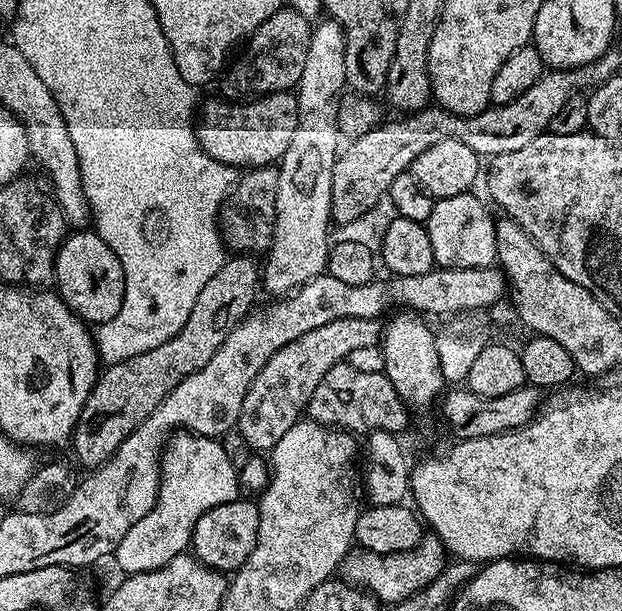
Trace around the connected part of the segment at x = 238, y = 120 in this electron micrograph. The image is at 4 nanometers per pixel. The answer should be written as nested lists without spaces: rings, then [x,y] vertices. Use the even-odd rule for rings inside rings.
[[[291,91],[245,99],[240,104],[228,100],[203,101],[194,127],[196,137],[218,162],[237,170],[267,168],[281,161],[290,147],[299,120],[299,104]]]

